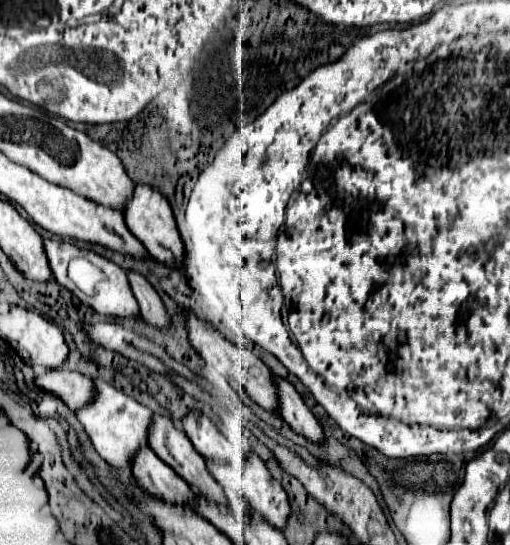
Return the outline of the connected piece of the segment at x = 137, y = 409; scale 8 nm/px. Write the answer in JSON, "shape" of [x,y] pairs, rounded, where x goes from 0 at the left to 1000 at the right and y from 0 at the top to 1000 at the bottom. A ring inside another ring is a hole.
{"shape":[[[186,695],[190,728],[151,754],[151,769],[163,776],[171,798],[178,802],[190,831],[222,857],[233,857],[241,864],[257,868],[265,835],[292,817],[292,783],[300,776],[300,754],[265,732],[241,725],[214,703]]]}

